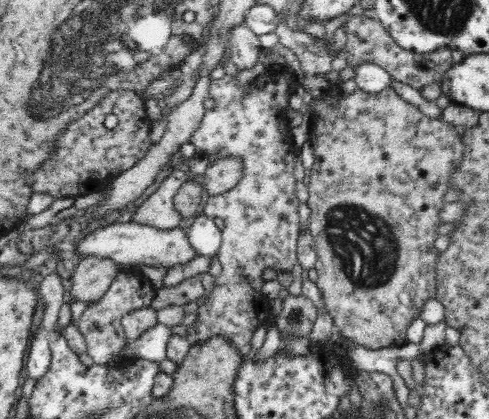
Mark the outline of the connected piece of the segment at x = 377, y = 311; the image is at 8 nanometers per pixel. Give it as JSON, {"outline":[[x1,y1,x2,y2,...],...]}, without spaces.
{"outline":[[386,88,378,94,367,94,356,90,350,96,340,96,340,92,328,90,324,98,307,106,314,112,311,117,311,131,309,141,314,147,315,162,308,178,307,190,309,191,308,206,311,208,309,230,314,239,314,250,317,261,312,270,312,277,318,288,322,291,325,307,333,318,336,330,341,332,350,343,361,344,372,350,401,346,406,343,406,330,415,318,420,317,426,301,434,299,436,292,435,262,438,254,434,251,434,240,438,237,437,227,441,224,440,210,444,206,442,198,448,190,452,170,461,164,463,158,462,139,460,128,447,124,441,118,430,118,420,112,414,105,403,100,393,89]]}

